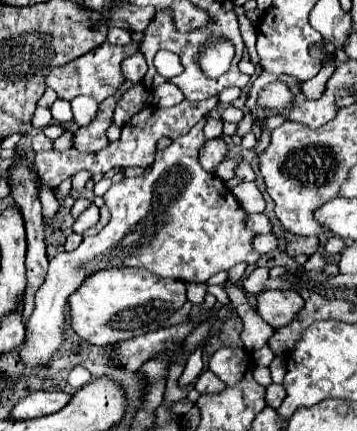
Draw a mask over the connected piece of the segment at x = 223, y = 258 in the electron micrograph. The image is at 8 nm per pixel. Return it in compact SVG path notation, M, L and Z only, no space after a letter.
M201 119L187 135L175 139L167 149L159 151L151 171L145 173L141 179L125 179L113 185L103 195L105 205L111 211L111 221L101 229L101 233L95 237L83 237L77 249L61 251L49 261L45 283L35 295L35 309L25 325L25 341L19 351L19 365L23 367L21 379L37 375L61 349L65 341L67 297L71 295L71 291L79 289L79 283L83 283L87 275L93 275L95 271L101 271L105 267L141 267L155 273L157 277L169 277L185 283L205 283L215 273L227 271L237 263L247 263L251 267L257 265L259 253L251 247L253 233L247 231L243 225L245 211L241 209L233 193L225 187L225 183L217 175L203 171L199 163L199 151L203 147L203 141L207 141L203 135L203 127L205 119Z

